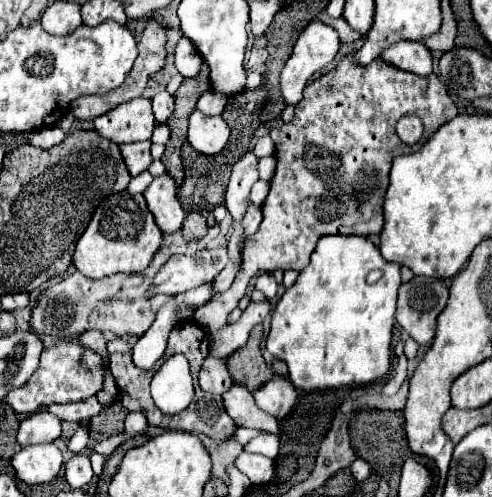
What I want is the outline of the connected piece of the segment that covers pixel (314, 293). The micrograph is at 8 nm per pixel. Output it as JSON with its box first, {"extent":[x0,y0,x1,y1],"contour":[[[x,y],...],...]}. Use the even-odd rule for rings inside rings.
{"extent":[267,235,401,389],"contour":[[[327,235],[327,237],[321,237],[317,241],[317,247],[311,255],[311,263],[299,273],[297,281],[283,293],[283,297],[279,299],[273,315],[271,315],[271,331],[267,335],[267,351],[277,357],[277,359],[283,359],[287,365],[289,365],[289,377],[293,381],[295,387],[299,389],[325,389],[325,387],[343,387],[343,385],[367,385],[375,379],[381,379],[387,371],[389,371],[389,359],[391,359],[391,331],[393,331],[393,321],[395,321],[395,301],[397,301],[397,289],[401,285],[401,273],[399,273],[399,263],[391,263],[391,261],[385,261],[379,253],[379,247],[369,241],[367,237],[339,237],[339,235]],[[371,271],[381,271],[381,277],[379,281],[375,283],[367,283],[365,277],[371,273]]]}

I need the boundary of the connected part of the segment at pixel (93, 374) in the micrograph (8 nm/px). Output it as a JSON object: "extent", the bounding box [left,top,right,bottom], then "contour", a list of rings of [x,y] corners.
{"extent":[7,339,105,415],"contour":[[[61,339],[51,347],[43,349],[39,369],[31,375],[31,379],[23,387],[13,389],[7,395],[7,403],[13,407],[15,413],[29,415],[39,409],[47,409],[51,403],[83,401],[87,397],[97,395],[103,389],[103,377],[105,377],[105,361],[99,353],[81,345],[79,341]]]}

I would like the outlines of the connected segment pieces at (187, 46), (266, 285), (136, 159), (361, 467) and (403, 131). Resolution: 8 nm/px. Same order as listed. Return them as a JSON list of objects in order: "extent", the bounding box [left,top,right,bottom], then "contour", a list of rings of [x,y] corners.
[{"extent":[175,37,203,77],"contour":[[[181,37],[179,43],[175,45],[175,67],[183,77],[195,77],[199,73],[203,59],[199,57],[199,51],[195,49],[195,45],[187,39]]]},{"extent":[255,273,277,301],"contour":[[[261,273],[261,275],[255,279],[255,289],[263,291],[265,297],[267,297],[269,301],[273,301],[275,295],[277,295],[277,281],[273,279],[271,273]]]},{"extent":[121,141,153,177],"contour":[[[137,141],[137,143],[121,145],[123,161],[125,161],[125,165],[133,177],[151,165],[153,159],[149,155],[149,147],[151,147],[151,141]]]},{"extent":[351,459,371,481],"contour":[[[355,459],[355,461],[351,463],[351,473],[353,473],[353,477],[355,477],[357,481],[363,481],[363,479],[369,477],[371,467],[367,465],[367,461],[363,461],[363,459]]]},{"extent":[397,115,423,143],"contour":[[[407,115],[407,117],[401,117],[399,123],[397,123],[397,135],[401,137],[403,143],[417,143],[421,139],[421,133],[423,133],[423,125],[419,121],[419,117],[415,115]]]}]

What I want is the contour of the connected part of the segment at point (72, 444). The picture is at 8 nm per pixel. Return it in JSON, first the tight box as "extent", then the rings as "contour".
{"extent":[69,429,89,454],"contour":[[[79,429],[73,437],[71,437],[71,441],[69,441],[69,449],[73,451],[74,454],[80,453],[85,449],[87,443],[89,441],[89,433],[87,429]]]}

